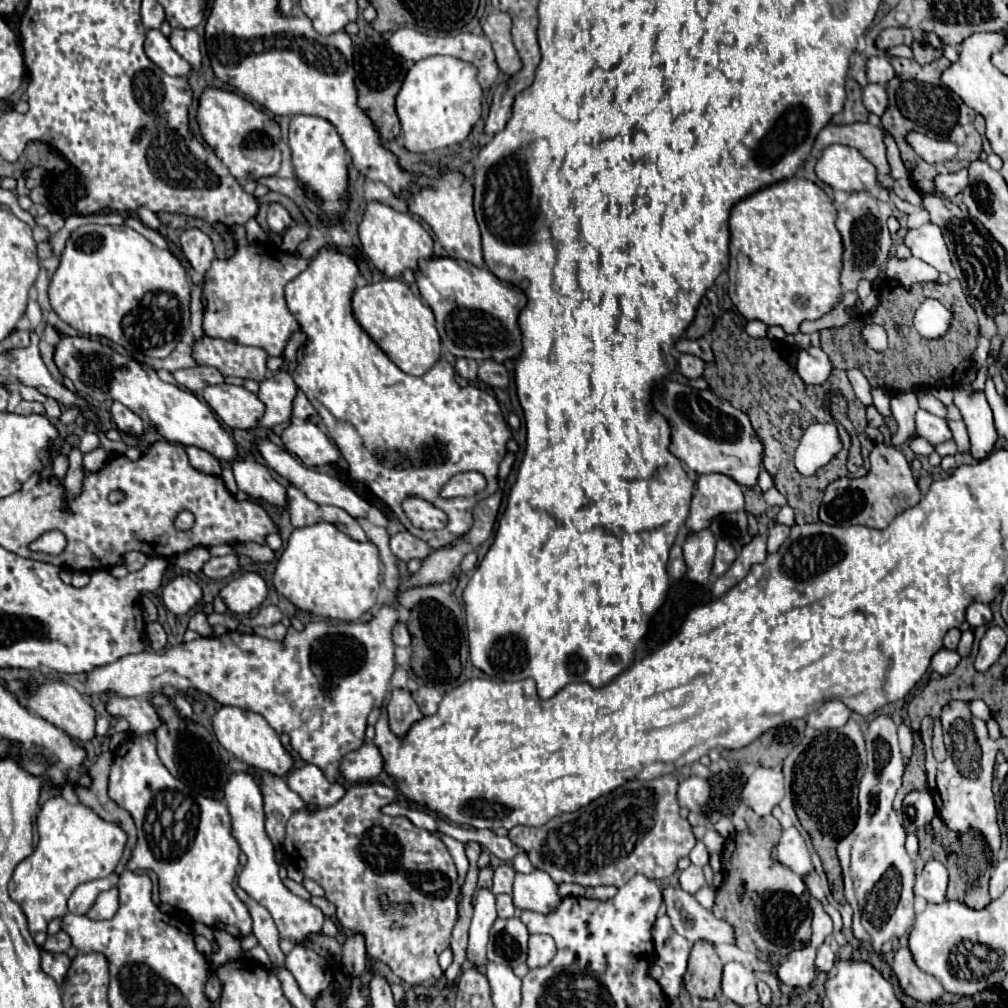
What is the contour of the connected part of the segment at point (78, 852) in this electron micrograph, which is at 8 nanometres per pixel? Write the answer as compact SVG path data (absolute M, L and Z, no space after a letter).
M61 794L43 804L37 828L37 848L19 862L9 882L9 894L23 908L31 934L47 930L53 918L63 918L67 914L67 900L79 884L113 874L127 844L127 834L119 824L103 820L81 802L69 804Z

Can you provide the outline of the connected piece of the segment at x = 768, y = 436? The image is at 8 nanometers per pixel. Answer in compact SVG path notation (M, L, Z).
M737 314L723 316L715 322L709 332L713 360L707 364L703 378L709 382L711 390L729 400L737 410L745 412L763 444L763 466L773 476L775 488L787 498L789 506L795 510L795 522L807 524L817 522L817 510L825 492L825 486L841 476L853 476L847 466L847 448L849 440L843 442L843 448L831 462L815 472L815 476L803 476L795 468L795 450L801 442L803 432L815 422L831 422L831 394L839 392L847 400L847 404L857 404L857 396L849 386L849 380L843 370L835 370L833 382L823 386L811 386L801 382L795 364L797 364L797 348L787 342L773 342L769 338L751 338L743 330L743 322L735 320Z

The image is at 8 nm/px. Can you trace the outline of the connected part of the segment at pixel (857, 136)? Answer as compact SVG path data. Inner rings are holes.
M853 122L853 124L827 124L815 138L813 148L823 150L831 144L847 144L857 148L875 168L877 168L877 180L881 186L891 188L893 176L891 166L887 162L887 148L885 148L885 132L881 126L873 126L869 122Z

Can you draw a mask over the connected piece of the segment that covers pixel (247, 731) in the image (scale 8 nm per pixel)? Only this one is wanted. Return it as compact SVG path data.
M221 706L213 716L213 732L227 752L231 752L235 758L249 766L265 770L273 776L285 776L293 766L291 756L287 756L285 748L279 742L279 734L267 724L261 714L237 706Z

